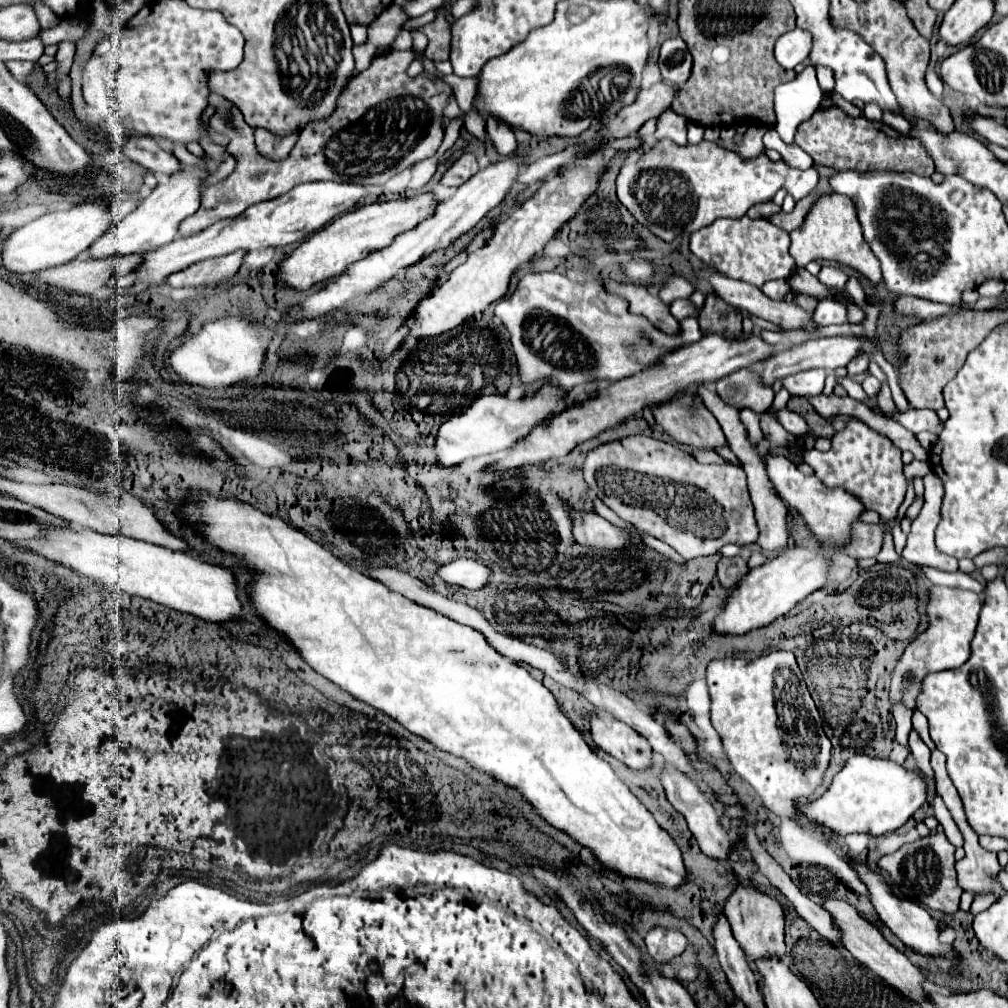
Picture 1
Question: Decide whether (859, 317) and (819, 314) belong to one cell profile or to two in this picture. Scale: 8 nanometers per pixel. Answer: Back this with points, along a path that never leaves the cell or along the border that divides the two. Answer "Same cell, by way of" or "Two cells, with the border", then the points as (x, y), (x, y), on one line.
Two cells, with the border (835, 299), (836, 301), (841, 301), (842, 303), (844, 303), (844, 305), (846, 305), (846, 307), (848, 308), (849, 322)

